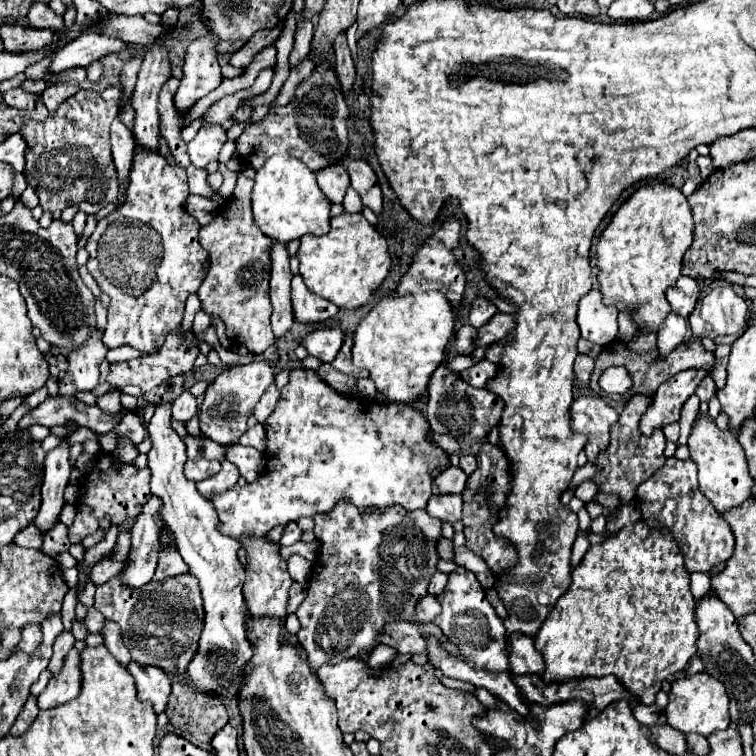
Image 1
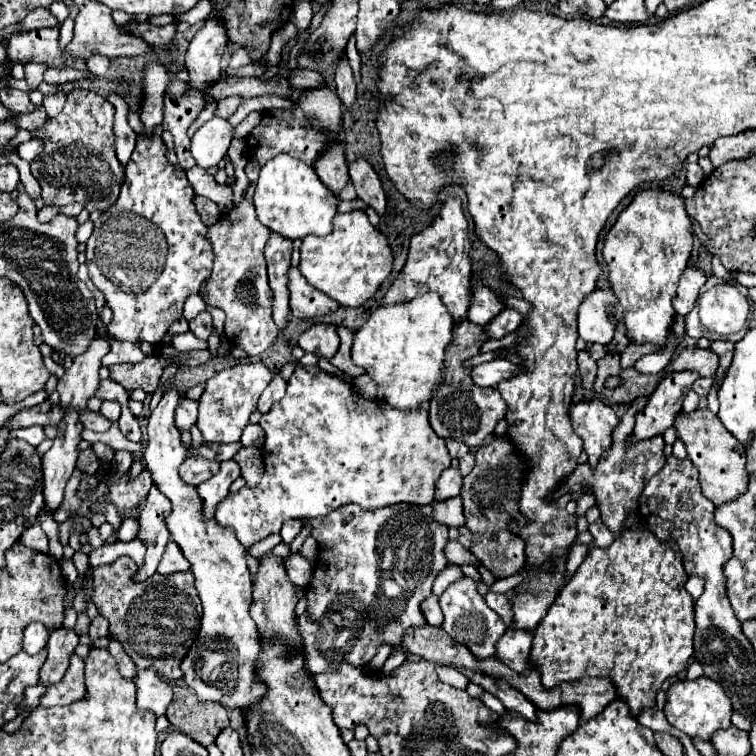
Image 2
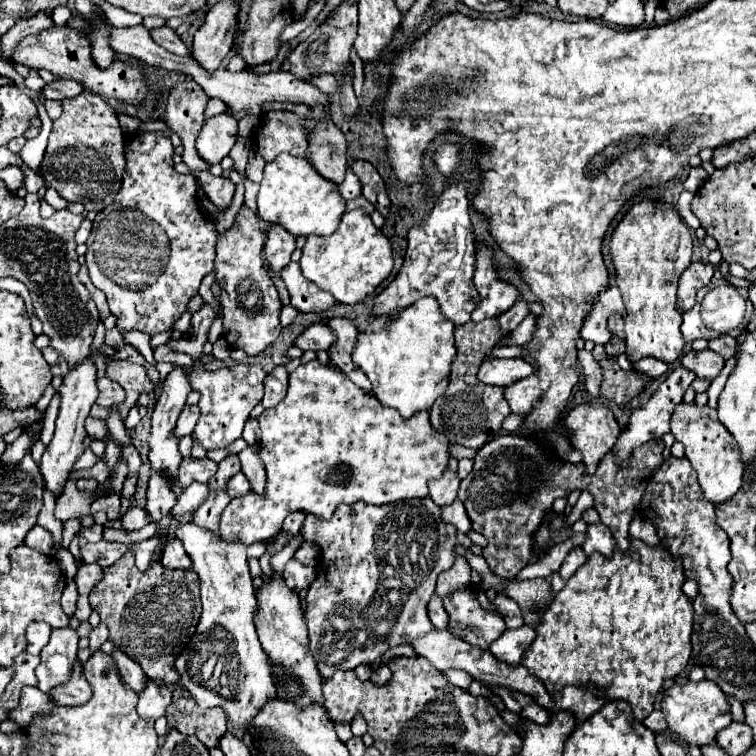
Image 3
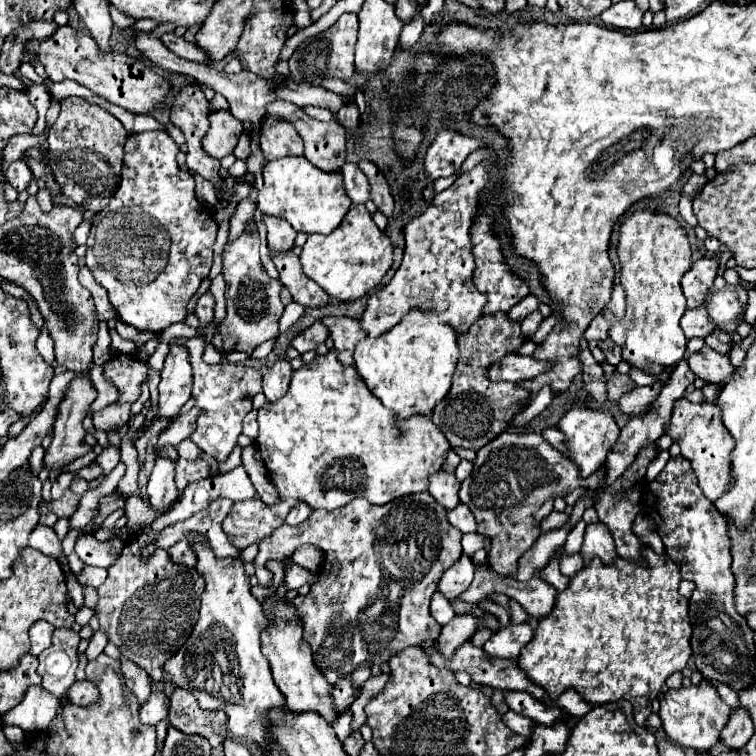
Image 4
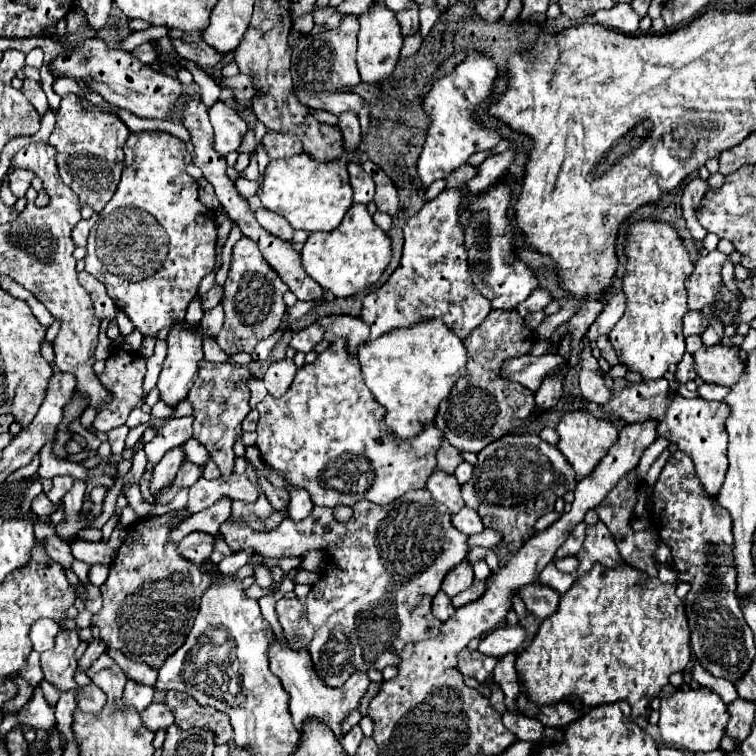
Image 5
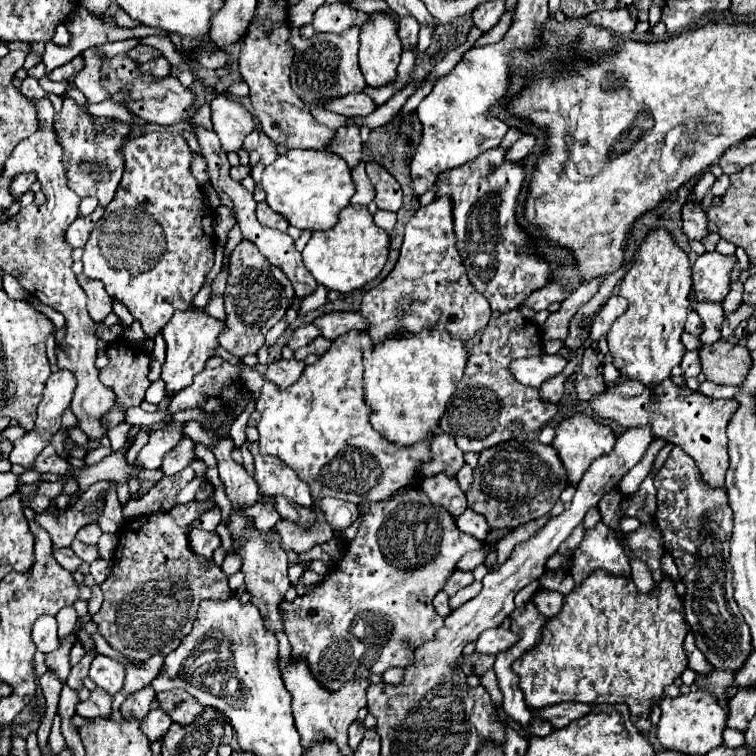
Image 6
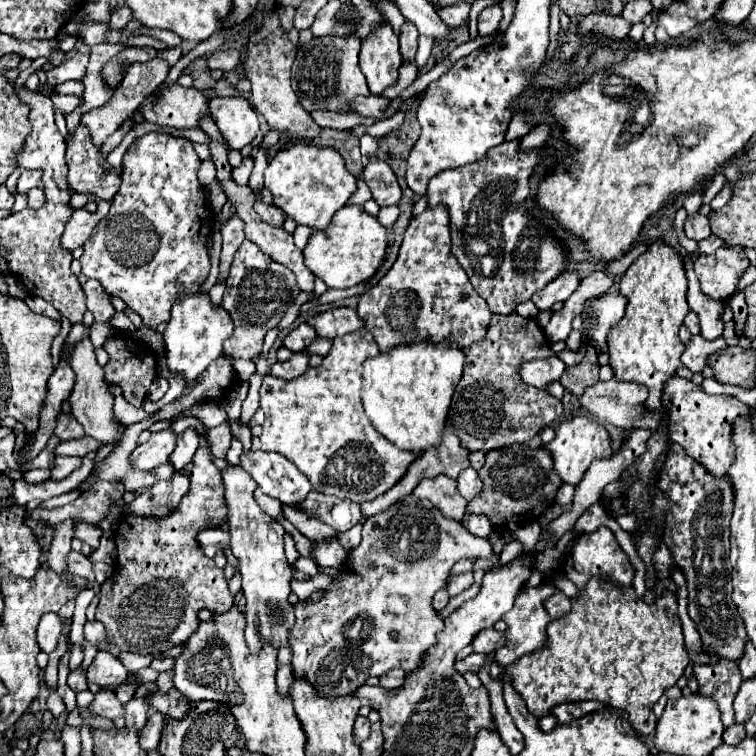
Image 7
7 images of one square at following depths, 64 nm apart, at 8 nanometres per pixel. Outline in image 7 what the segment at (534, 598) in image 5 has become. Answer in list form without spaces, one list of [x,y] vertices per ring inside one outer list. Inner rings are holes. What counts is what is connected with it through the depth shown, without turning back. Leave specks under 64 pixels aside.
[[[556,592],[556,594],[552,594],[552,596],[544,602],[544,608],[546,608],[546,612],[548,612],[552,618],[560,618],[560,616],[564,616],[566,612],[570,612],[570,598],[564,596],[564,594],[560,594],[560,592]]]

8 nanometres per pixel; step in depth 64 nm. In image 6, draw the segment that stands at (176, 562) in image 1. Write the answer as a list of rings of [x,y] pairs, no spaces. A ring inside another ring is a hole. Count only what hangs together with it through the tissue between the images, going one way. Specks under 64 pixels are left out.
[[[194,528],[188,534],[188,546],[196,556],[212,560],[212,552],[220,546],[220,538],[214,532],[206,532],[206,530]]]

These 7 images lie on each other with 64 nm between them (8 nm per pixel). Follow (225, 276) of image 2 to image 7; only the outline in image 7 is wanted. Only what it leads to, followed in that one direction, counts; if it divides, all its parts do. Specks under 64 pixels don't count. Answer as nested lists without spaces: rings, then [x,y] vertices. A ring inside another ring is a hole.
[[[244,240],[234,254],[234,262],[224,292],[222,306],[232,316],[234,322],[234,332],[224,342],[224,354],[232,358],[248,358],[248,360],[260,356],[264,334],[270,328],[278,326],[284,312],[292,306],[298,294],[300,290],[296,286],[294,274],[286,266],[274,262],[264,252],[260,252],[260,248],[254,242]]]

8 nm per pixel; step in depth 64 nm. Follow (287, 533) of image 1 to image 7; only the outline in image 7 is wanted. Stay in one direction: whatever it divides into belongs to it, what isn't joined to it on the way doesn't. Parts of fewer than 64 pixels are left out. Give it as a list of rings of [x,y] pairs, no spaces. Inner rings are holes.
[[[250,450],[248,454],[242,454],[240,466],[256,480],[264,494],[278,498],[284,504],[302,502],[310,492],[306,476],[276,452]]]

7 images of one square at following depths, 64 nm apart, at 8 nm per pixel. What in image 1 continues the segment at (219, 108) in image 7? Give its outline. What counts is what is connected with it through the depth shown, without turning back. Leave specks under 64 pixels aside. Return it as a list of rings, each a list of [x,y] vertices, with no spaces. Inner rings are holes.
[[[202,126],[196,134],[196,138],[192,142],[188,142],[188,156],[190,156],[190,162],[196,166],[196,168],[206,168],[206,164],[210,164],[212,160],[218,160],[218,152],[222,148],[222,144],[226,142],[226,130],[220,128],[220,126]]]

